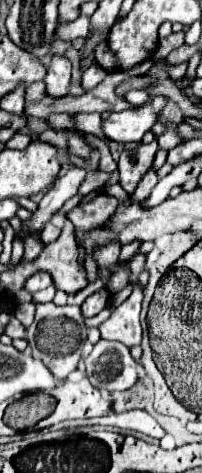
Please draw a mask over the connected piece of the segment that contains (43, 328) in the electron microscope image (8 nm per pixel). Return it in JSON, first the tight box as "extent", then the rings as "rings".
{"extent":[26,302,84,380],"rings":[[[52,302],[36,304],[36,318],[26,330],[26,340],[30,344],[32,356],[42,360],[58,380],[64,380],[80,362],[84,330],[84,316],[78,306],[56,306]]]}

